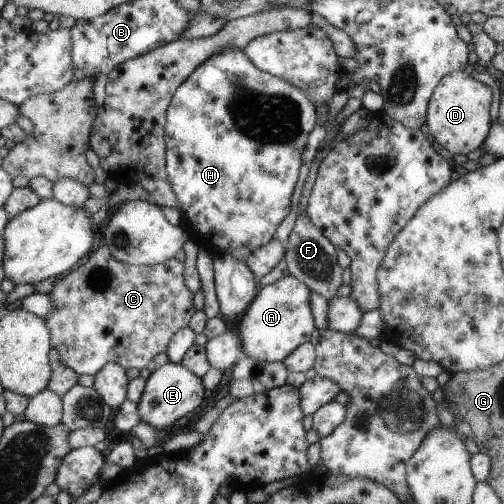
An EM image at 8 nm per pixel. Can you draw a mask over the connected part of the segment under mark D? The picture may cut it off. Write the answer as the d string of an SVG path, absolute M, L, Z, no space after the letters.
M454 71L446 74L432 93L427 121L429 132L434 136L436 145L447 155L477 155L482 142L488 136L490 121L491 88L468 75L466 71Z

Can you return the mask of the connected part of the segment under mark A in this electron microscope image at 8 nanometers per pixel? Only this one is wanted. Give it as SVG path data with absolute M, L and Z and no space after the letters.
M291 273L260 288L238 326L243 355L262 362L283 362L298 346L309 342L316 329L310 306L310 292L308 286Z

